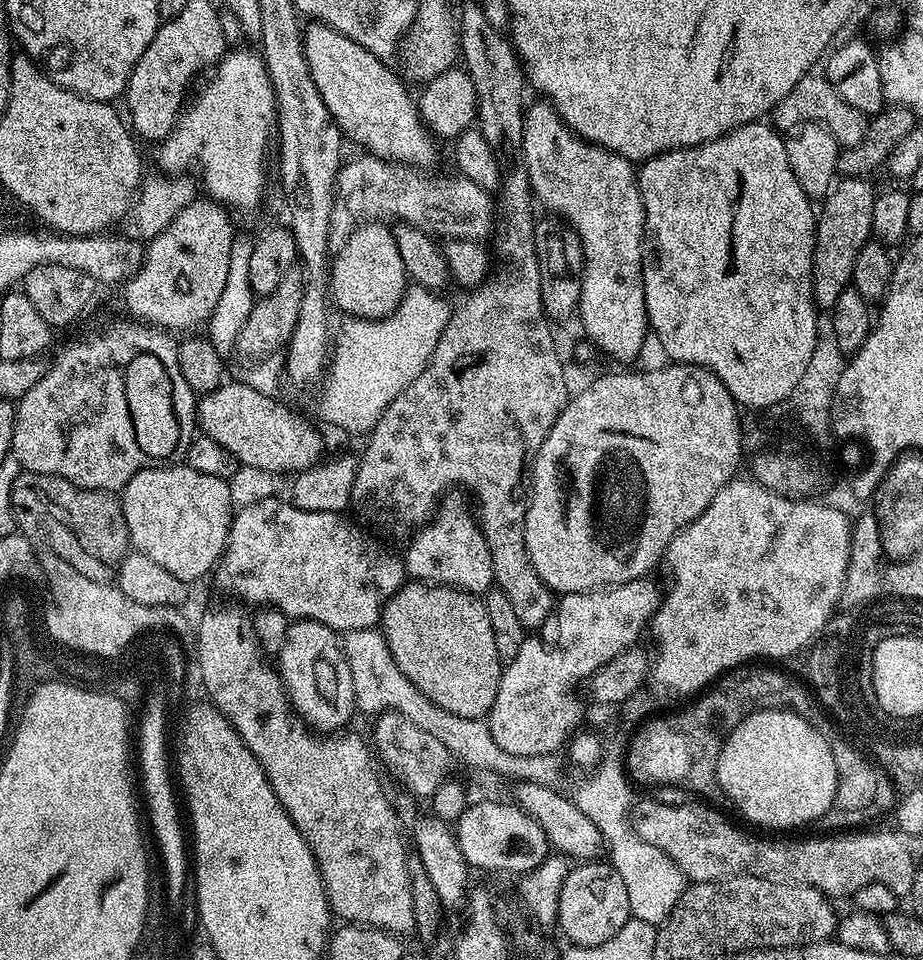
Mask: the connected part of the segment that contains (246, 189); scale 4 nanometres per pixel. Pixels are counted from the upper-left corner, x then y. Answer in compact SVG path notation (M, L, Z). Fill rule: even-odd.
M259 51L253 52L232 52L220 57L219 64L215 65L214 71L211 73L212 81L204 88L204 93L196 100L196 105L192 109L189 107L176 121L176 127L172 132L165 136L160 148L160 168L159 171L164 174L188 174L191 173L191 168L200 167L204 171L204 184L202 180L202 188L204 188L209 197L215 200L217 204L223 204L229 209L235 210L237 213L248 212L251 208L256 208L260 204L260 199L264 196L264 155L268 152L268 139L273 139L274 129L276 125L276 94L272 89L272 82L268 77L268 70L264 65L263 55Z

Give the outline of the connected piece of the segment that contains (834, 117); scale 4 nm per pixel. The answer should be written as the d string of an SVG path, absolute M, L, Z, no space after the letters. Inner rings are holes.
M823 74L803 76L794 86L794 90L790 90L790 94L786 94L786 98L782 98L782 102L778 102L772 109L770 120L784 134L791 133L802 124L821 124L826 126L826 130L830 130L830 134L834 134L841 148L858 146L858 142L866 138L866 130L870 123L869 117L864 116L862 110L854 110L850 102L843 100L842 94L838 94L838 90Z

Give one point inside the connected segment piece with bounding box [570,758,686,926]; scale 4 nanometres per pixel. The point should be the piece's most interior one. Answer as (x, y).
(653, 883)

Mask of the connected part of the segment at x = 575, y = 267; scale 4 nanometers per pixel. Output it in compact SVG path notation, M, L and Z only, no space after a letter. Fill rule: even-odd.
M542 218L536 220L534 229L534 246L538 254L540 267L540 293L542 306L549 321L568 320L577 315L582 294L584 277L584 251L578 234L559 218Z

